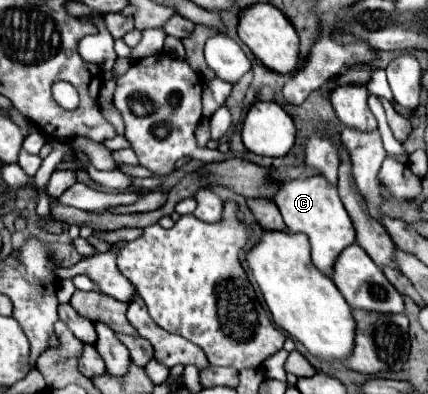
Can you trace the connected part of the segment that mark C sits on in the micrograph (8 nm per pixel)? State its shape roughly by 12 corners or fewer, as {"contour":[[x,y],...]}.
{"contour":[[320,176],[274,196],[288,230],[308,236],[330,276],[356,242],[338,190]]}

